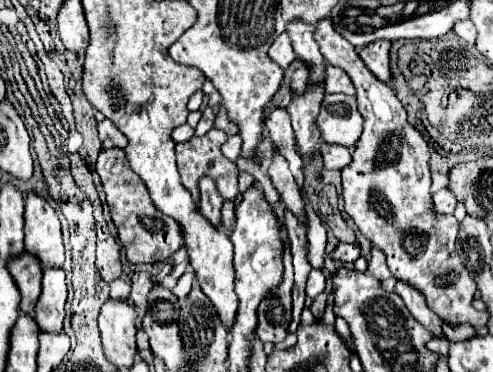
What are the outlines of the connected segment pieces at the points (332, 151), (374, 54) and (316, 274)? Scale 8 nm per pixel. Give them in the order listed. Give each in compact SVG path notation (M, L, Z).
M322 144L322 158L324 168L328 170L342 170L352 160L350 150L346 146L334 146L334 144Z
M386 40L372 42L370 46L364 46L362 50L358 50L358 56L364 60L364 64L370 68L370 72L382 82L390 82L388 50L390 50L390 42L386 42Z
M312 270L306 282L306 294L310 298L316 298L324 290L324 286L326 286L326 276L322 274L322 270Z

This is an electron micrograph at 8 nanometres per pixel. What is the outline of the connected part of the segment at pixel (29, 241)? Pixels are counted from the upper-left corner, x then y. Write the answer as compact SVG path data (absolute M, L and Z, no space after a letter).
M26 192L24 200L24 246L36 254L42 268L64 264L64 244L60 234L60 220L54 208L36 192Z

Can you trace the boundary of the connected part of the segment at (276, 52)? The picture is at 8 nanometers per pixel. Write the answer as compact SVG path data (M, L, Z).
M286 32L276 38L276 42L270 46L268 54L270 54L270 58L272 58L280 68L286 68L286 66L296 58L294 48L290 46L290 38L288 38Z

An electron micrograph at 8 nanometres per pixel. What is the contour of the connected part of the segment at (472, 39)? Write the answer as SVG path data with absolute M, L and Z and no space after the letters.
M470 20L458 22L458 24L454 26L454 32L456 32L462 40L466 40L466 42L470 42L470 44L476 44L476 30L474 30L474 24L472 24Z

